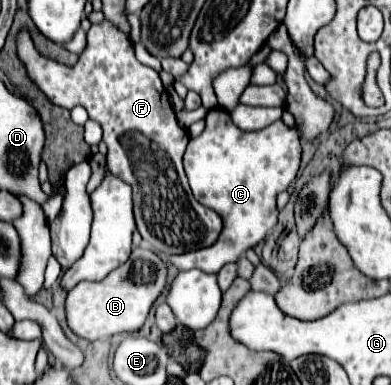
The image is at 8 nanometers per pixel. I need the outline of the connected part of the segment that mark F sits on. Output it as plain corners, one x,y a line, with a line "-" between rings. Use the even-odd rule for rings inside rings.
104,19
102,23
92,23
92,27
86,33
86,51
78,59
74,67
68,67
64,63
58,63
54,59
48,59
40,55
32,43
30,31
20,29
16,35
16,55
26,67
26,73
34,85
58,107
72,109
74,105
82,105
88,111
88,117
96,123
100,123
104,137
102,141
108,147
108,167
112,175
118,175
122,181
126,181
132,187
132,199
134,199
134,219
136,227
142,235
142,239
156,251
164,255
180,255
188,251
196,251
200,247
210,247
218,239
222,231
222,217
200,205
190,187
188,179
182,169
182,155
188,145
188,133
178,125
174,109
170,105
168,93
158,77
158,73
146,65
142,65
134,57
134,45
128,39
126,33
114,29
114,23

